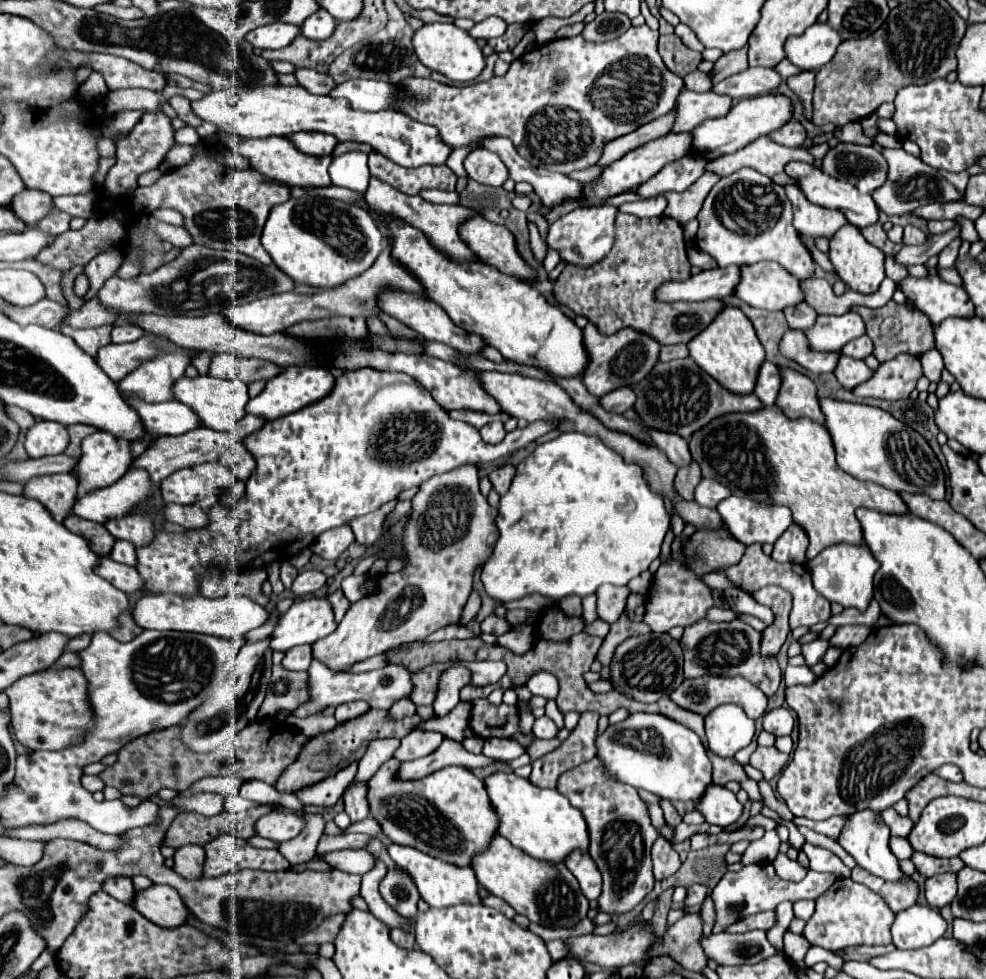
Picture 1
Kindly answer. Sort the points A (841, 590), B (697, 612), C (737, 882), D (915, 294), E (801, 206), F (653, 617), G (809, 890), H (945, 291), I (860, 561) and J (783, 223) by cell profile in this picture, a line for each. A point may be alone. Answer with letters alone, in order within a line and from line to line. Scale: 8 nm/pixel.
A I
B F
C G
D H
E
J

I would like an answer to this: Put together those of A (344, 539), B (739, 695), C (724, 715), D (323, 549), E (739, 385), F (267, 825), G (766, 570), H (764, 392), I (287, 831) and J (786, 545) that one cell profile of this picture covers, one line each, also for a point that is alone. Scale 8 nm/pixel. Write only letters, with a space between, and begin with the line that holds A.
A D
B
C
E
F I
G
H
J

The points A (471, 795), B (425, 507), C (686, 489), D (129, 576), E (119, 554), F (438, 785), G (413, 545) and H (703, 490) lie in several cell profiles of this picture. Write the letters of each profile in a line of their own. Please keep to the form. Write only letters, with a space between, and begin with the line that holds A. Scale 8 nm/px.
A F
B G
C
D
E
H

